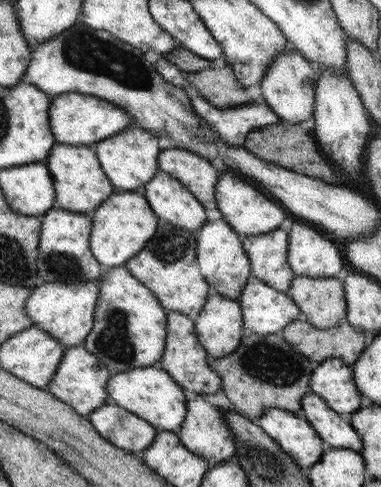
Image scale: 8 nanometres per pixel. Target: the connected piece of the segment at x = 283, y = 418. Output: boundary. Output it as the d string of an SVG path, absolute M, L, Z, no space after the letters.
M272 407L256 419L256 424L283 448L302 469L315 466L327 446L315 428L304 417Z

